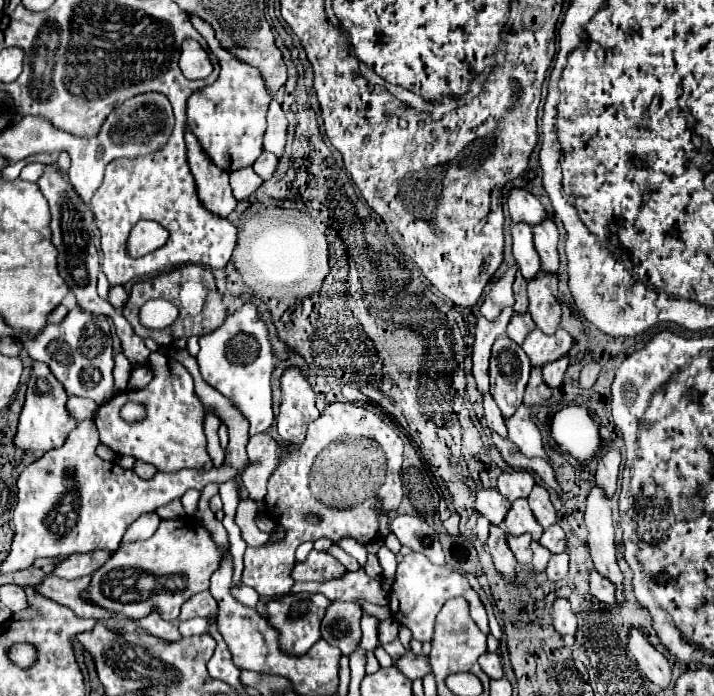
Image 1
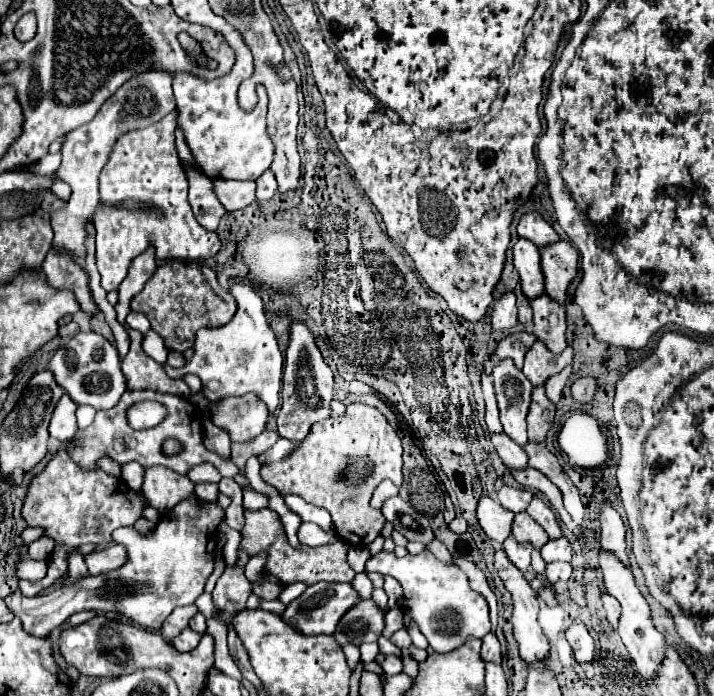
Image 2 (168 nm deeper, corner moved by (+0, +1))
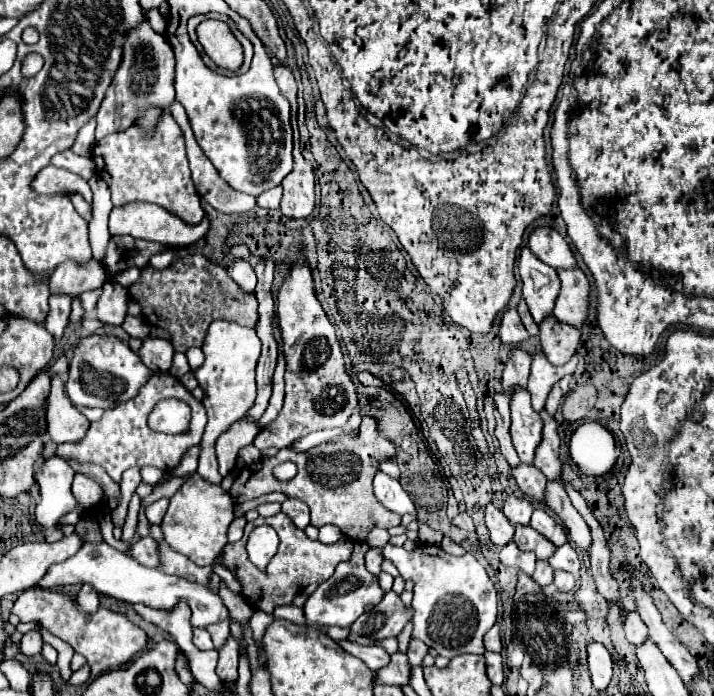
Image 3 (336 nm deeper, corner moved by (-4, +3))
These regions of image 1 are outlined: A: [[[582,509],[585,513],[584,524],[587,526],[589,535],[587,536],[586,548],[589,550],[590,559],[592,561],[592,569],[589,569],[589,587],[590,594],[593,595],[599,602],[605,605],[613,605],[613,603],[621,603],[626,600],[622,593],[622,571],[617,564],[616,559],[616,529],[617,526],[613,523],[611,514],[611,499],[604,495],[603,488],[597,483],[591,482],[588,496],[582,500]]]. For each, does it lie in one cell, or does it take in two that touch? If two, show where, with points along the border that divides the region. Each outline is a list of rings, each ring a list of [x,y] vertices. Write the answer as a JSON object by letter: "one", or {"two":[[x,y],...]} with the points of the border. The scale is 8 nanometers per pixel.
{"A":{"two":[[592,568],[604,575],[615,587],[614,597],[616,601]]}}

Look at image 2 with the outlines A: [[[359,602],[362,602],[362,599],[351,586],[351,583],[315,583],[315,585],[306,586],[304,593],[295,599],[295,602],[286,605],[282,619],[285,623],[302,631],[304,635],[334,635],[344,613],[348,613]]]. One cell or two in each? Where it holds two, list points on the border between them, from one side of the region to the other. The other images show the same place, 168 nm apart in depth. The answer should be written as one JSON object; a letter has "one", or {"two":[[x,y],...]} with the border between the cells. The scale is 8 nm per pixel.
{"A":"one"}

